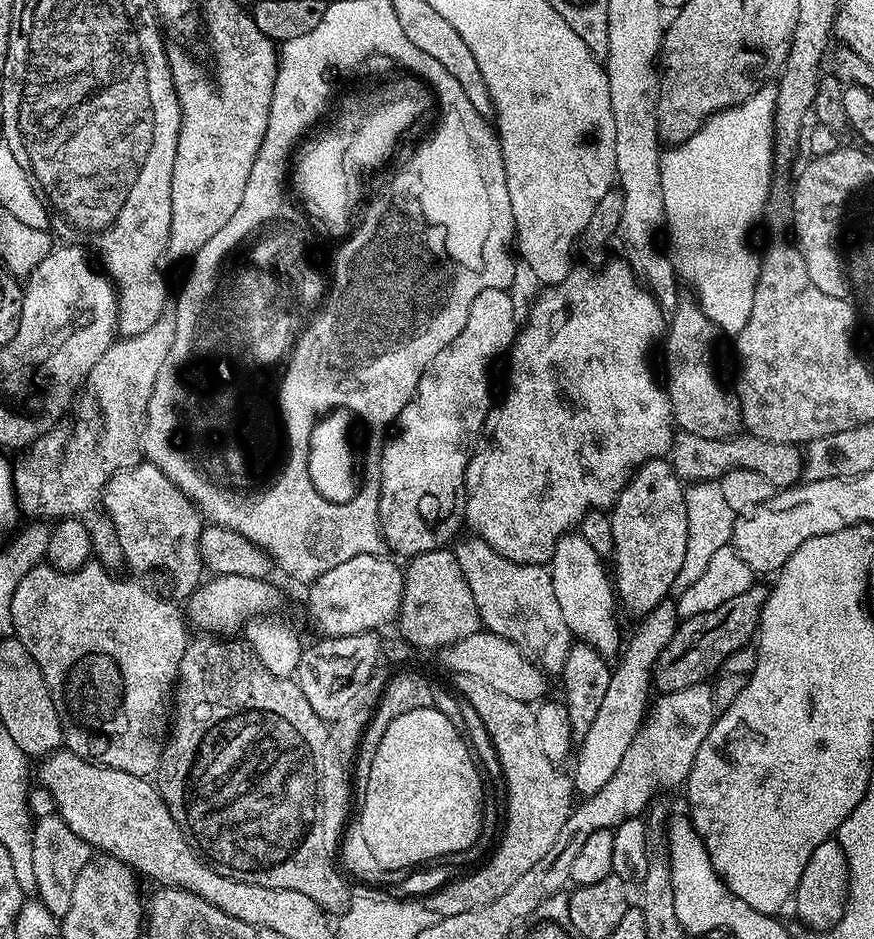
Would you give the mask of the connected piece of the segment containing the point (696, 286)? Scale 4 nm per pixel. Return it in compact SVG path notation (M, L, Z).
M765 86L746 102L735 104L733 108L727 108L721 112L716 112L707 122L700 127L695 134L688 140L683 140L678 150L668 150L660 157L660 169L662 170L662 202L666 202L666 240L670 245L670 255L673 264L676 265L676 274L681 281L684 280L693 288L695 299L700 305L700 309L706 314L709 322L716 325L721 333L730 334L740 333L746 326L750 318L750 306L754 306L754 286L758 282L760 273L760 256L752 249L752 231L756 228L756 223L763 221L768 207L768 198L774 191L774 145L772 143L772 127L774 126L774 110L776 109L776 90L775 87Z

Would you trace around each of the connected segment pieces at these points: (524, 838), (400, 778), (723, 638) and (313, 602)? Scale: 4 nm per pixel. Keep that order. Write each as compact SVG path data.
M455 674L454 682L457 690L464 695L465 702L472 707L473 714L480 719L496 751L496 760L504 775L504 788L508 791L508 821L504 824L496 853L477 872L469 871L423 897L426 910L430 910L436 918L466 914L494 902L494 898L502 898L502 894L506 894L506 890L510 890L510 886L514 886L526 870L532 870L536 860L546 858L574 807L572 777L542 750L533 705L518 702L518 698L509 698L471 674Z
M433 706L410 710L410 714L398 714L398 718L386 726L382 742L378 742L366 785L368 793L360 804L358 818L363 823L368 844L378 851L378 859L382 862L412 864L411 860L436 856L436 852L449 852L452 848L461 848L467 853L480 836L480 815L484 812L484 788L480 785L480 772L455 722L438 709Z
M760 582L753 583L746 594L722 602L718 610L706 614L694 614L681 619L676 625L674 638L666 642L662 654L658 654L656 666L652 670L652 682L657 693L677 692L689 688L691 684L705 683L739 648L748 644L748 639L755 637L760 622L760 612L768 597L769 589Z
M358 554L358 558L349 558L334 566L334 570L326 570L317 580L311 581L308 588L308 612L316 623L316 628L325 637L353 636L359 632L380 630L387 620L395 621L400 611L402 590L404 589L404 573L395 559L387 560L387 555Z

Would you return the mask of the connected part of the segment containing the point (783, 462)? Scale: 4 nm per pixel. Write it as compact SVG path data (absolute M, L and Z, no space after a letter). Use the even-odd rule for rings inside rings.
M683 430L677 431L672 438L672 449L668 451L667 459L681 481L689 485L702 483L704 480L719 481L726 472L741 468L754 474L762 474L773 489L791 488L793 484L801 483L804 476L804 453L795 444L786 442L766 442L766 438L737 434L726 440L702 438L702 434L690 434Z

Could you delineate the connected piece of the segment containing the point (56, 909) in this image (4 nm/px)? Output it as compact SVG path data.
M59 814L44 816L35 821L32 829L32 849L34 850L34 882L35 895L58 918L63 918L66 910L70 910L70 902L74 895L74 882L78 882L78 874L93 859L93 849L88 847Z

